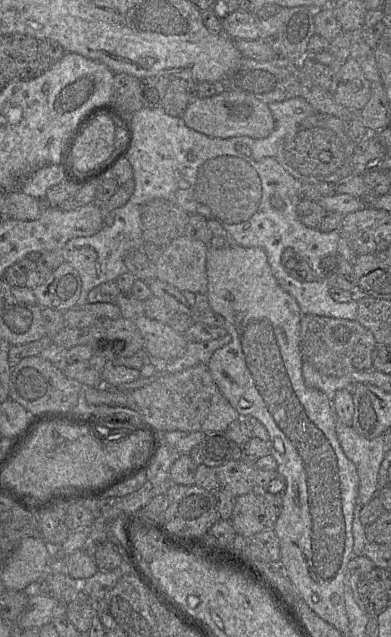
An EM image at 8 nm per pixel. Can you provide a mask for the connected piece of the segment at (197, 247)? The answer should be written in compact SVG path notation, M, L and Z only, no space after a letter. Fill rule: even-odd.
M186 235L172 240L155 262L157 278L180 291L207 294L207 250L208 245Z

